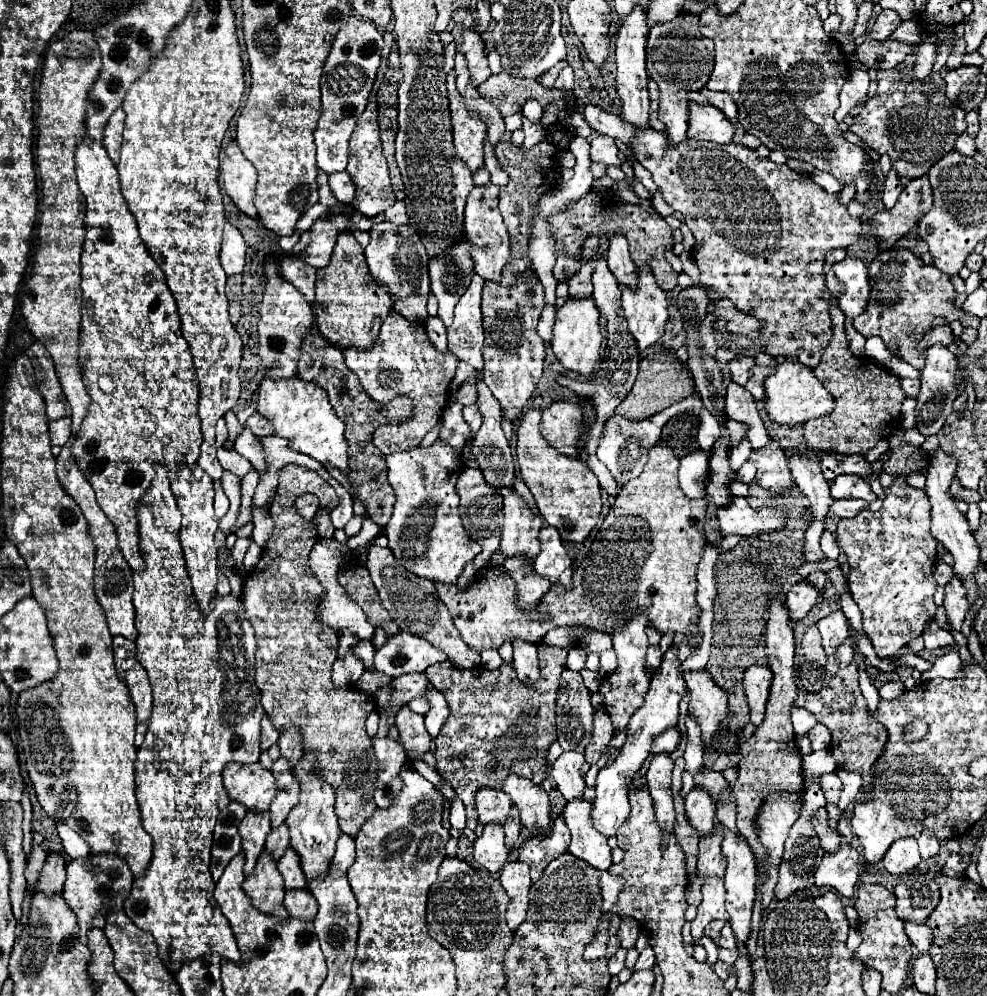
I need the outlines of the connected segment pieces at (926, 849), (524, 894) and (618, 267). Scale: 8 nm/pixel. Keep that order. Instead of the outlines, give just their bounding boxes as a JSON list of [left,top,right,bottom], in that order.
[[918,830,940,860],[500,862,532,930],[606,234,634,284]]

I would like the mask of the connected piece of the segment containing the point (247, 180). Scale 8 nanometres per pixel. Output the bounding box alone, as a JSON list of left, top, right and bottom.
[220,142,256,218]

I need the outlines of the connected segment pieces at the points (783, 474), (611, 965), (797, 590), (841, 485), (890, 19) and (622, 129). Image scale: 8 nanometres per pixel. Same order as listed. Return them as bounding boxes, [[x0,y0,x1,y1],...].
[[750,440,792,492],[608,950,626,976],[786,580,820,622],[830,474,876,502],[870,10,900,40],[582,102,630,144]]

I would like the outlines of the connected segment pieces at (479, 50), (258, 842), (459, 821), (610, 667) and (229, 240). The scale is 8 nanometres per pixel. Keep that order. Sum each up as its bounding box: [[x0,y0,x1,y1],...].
[[452,24,490,86],[238,812,270,876],[448,796,466,830],[600,650,618,676],[220,222,246,276]]

